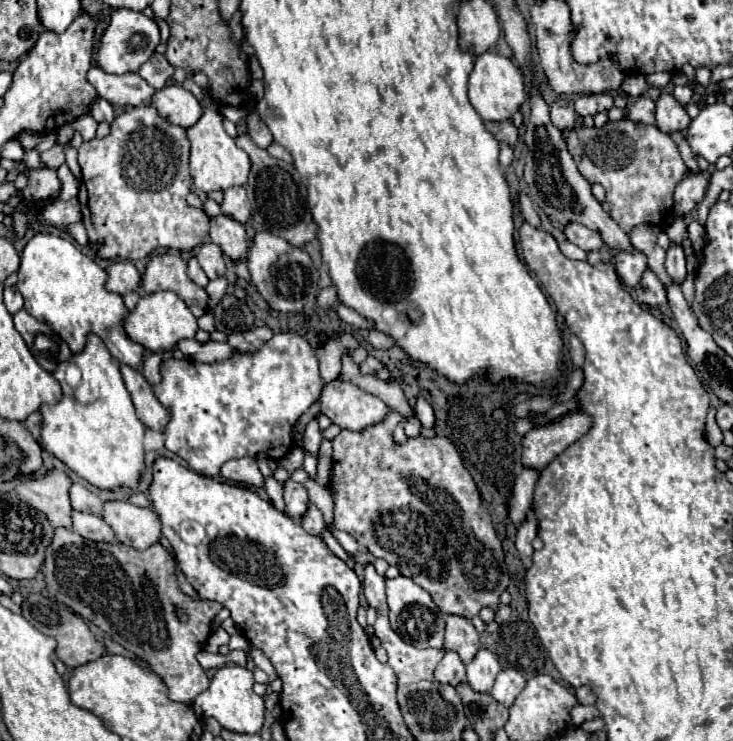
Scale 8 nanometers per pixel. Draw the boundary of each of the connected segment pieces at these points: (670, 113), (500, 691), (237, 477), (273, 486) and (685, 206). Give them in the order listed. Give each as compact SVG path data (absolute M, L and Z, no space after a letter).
M661 92L657 100L655 118L657 118L657 128L667 134L673 130L685 130L691 124L691 118L685 106L669 92Z
M503 668L497 674L497 680L495 680L493 690L491 690L491 696L501 704L511 706L515 696L523 690L523 686L525 686L525 678L521 676L521 672L517 672L515 668Z
M247 456L225 462L221 466L221 476L245 486L263 486L263 474L259 472L257 462Z
M273 476L265 478L265 490L267 490L273 506L275 506L277 510L283 510L283 508L285 508L285 506L283 506L283 486L281 486Z
M687 172L687 176L675 188L675 216L689 214L705 196L707 178L703 172Z

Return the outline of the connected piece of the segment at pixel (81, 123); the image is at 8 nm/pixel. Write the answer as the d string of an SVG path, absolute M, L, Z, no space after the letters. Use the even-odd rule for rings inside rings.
M86 114L83 118L75 120L73 122L73 128L81 134L84 141L89 141L95 138L98 123L91 116L91 114Z

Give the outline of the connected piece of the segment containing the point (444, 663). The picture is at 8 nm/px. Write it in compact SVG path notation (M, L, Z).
M445 652L443 660L439 662L437 670L435 670L435 678L441 682L441 684L451 684L451 686L457 686L465 680L465 664L461 662L459 654L455 652Z

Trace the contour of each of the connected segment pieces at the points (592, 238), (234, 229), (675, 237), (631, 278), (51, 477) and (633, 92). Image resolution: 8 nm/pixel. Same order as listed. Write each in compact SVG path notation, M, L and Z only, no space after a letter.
M571 222L571 224L567 224L567 226L563 228L563 232L565 232L565 236L567 236L569 242L577 244L577 246L579 246L581 250L585 250L585 252L589 252L589 250L599 250L599 248L603 246L601 236L599 236L595 230L589 230L587 226L579 226L579 224Z
M219 214L217 218L211 218L211 234L209 236L215 244L221 246L221 250L233 262L247 258L247 246L249 246L247 232L245 232L243 224L235 222L233 218L223 216L223 214Z
M683 216L683 218L675 218L675 220L671 222L671 226L667 228L667 236L669 236L671 242L677 242L677 244L681 244L681 242L689 236L685 216Z
M619 250L615 256L615 266L617 272L621 276L621 280L625 282L625 286L635 288L641 280L641 274L647 268L647 254L641 250Z
M51 470L41 478L25 478L15 490L23 502L45 514L55 528L71 528L71 478L65 472Z
M637 74L637 76L629 76L629 78L621 84L621 88L619 88L617 92L623 92L623 94L627 94L627 96L637 98L637 96L641 96L645 90L647 90L647 82L645 82L645 78L643 78L641 74Z

